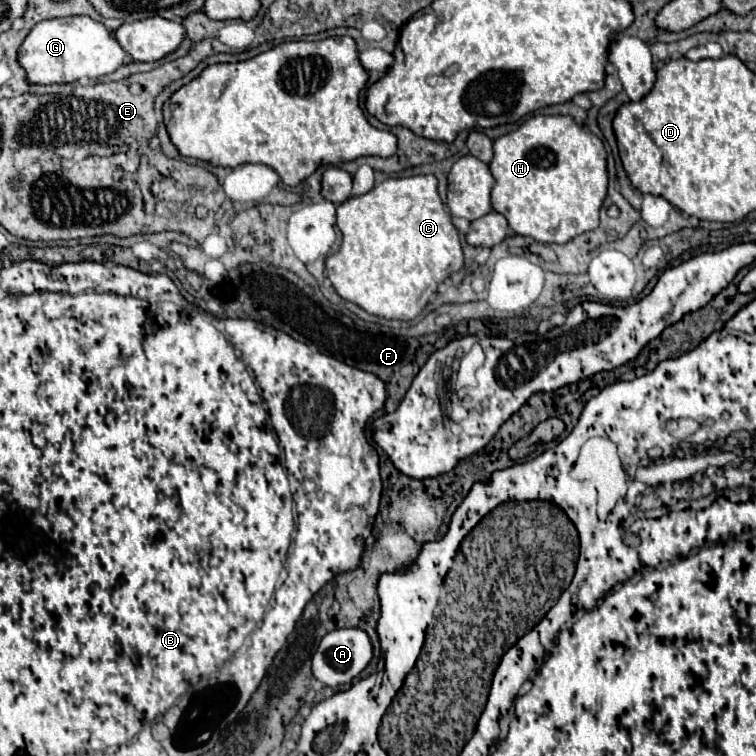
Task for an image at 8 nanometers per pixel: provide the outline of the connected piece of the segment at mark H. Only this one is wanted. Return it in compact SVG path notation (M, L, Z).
M534 116L518 130L494 140L490 170L496 178L492 188L492 208L506 216L510 228L520 236L530 236L542 244L564 244L600 224L600 208L608 192L606 150L598 136L576 124L572 116Z

